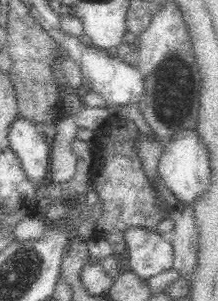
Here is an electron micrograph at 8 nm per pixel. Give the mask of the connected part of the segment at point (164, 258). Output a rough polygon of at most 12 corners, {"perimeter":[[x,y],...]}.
{"perimeter":[[124,232],[130,271],[142,279],[173,268],[170,238]]}

